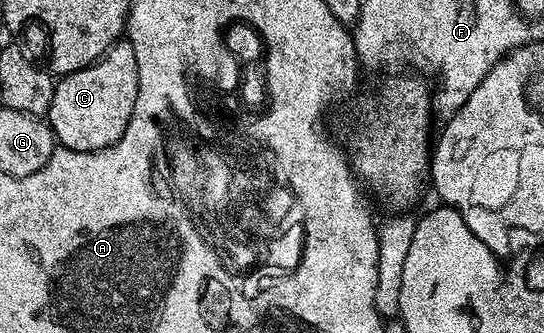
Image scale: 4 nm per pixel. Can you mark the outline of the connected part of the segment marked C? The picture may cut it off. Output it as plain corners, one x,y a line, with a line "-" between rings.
122,39
116,41
94,65
66,73
54,84
47,120
53,128
56,144
76,153
111,147
127,131
127,123
131,123
135,95
139,95
135,47
131,47
128,39

